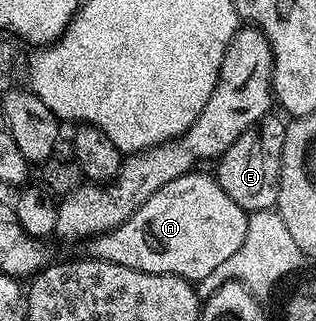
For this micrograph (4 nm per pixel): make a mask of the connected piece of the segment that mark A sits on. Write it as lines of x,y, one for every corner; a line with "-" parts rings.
201,170
185,172
180,178
160,186
144,206
140,206
118,228
110,232
101,232
89,241
91,257
108,262
116,262
120,266
128,266
132,270
140,270
148,274
172,274
183,276
191,282
200,281
206,274
213,272
220,262
232,258
236,250
240,250
240,242
244,242
244,234
248,230
248,213
218,185
213,175
205,176

